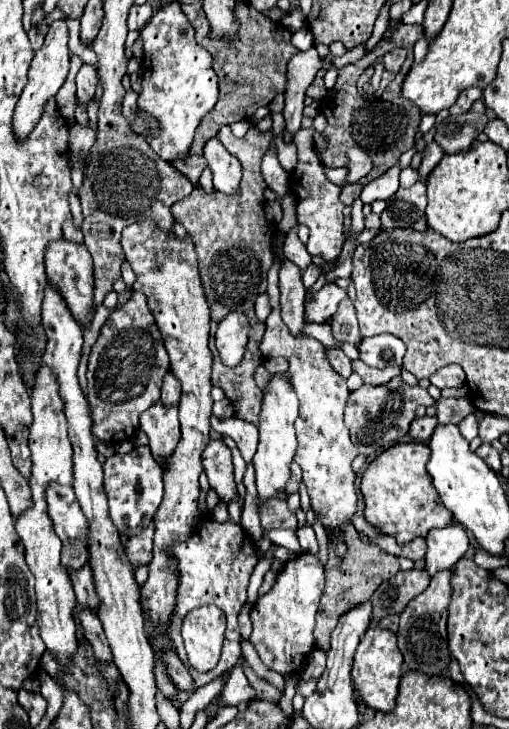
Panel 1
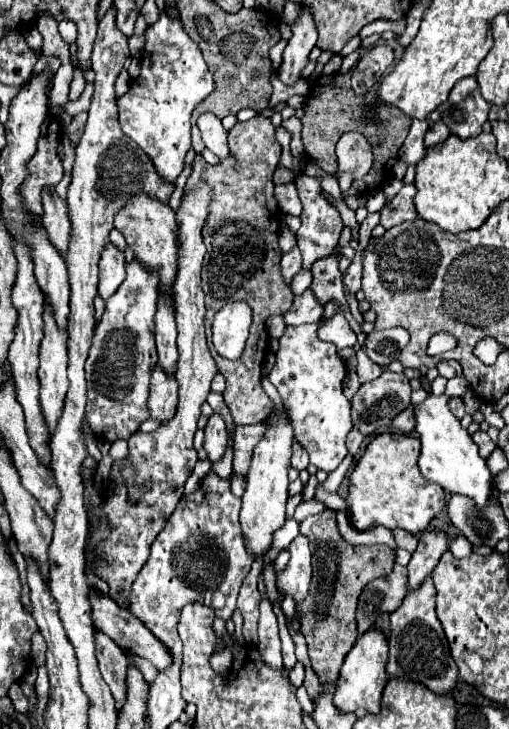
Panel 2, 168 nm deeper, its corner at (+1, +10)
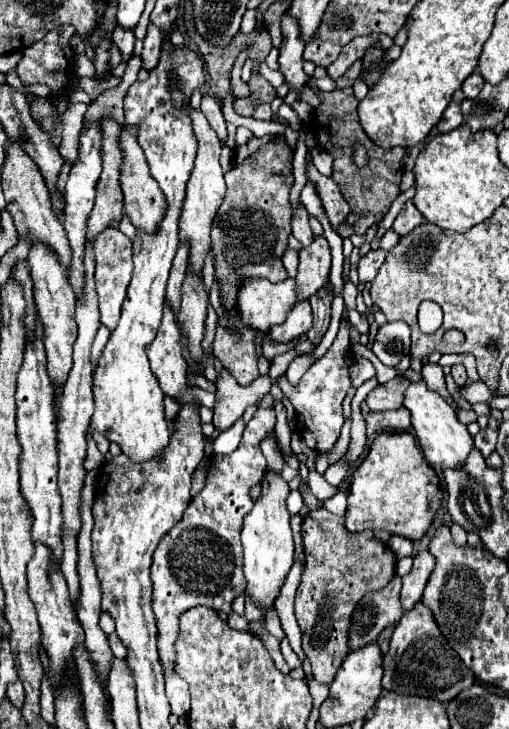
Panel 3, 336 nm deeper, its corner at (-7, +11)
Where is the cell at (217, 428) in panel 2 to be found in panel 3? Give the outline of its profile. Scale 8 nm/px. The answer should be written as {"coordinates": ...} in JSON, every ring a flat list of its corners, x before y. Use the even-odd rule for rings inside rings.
{"coordinates":[[221,370,221,374,215,380,217,392,215,392,215,416,213,426,217,430,227,430,237,418,243,416,243,412,251,406,263,400,265,394,269,394,271,380,269,376,259,376,253,386,239,386,237,380,229,374,229,370]]}

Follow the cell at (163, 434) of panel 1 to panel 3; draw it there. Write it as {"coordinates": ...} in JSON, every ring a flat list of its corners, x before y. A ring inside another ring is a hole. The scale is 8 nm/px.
{"coordinates":[[165,302,163,320,153,344,147,346,147,356,151,362,151,370,157,376,161,390,177,400,177,396,187,388,187,360,183,358,181,330,175,322,175,314]]}

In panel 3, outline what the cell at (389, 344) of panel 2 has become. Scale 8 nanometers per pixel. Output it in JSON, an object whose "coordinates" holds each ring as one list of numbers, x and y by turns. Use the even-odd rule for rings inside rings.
{"coordinates":[[387,322,379,328,371,350,385,366,397,366,401,358,409,356,409,346,411,346,409,326,405,322]]}

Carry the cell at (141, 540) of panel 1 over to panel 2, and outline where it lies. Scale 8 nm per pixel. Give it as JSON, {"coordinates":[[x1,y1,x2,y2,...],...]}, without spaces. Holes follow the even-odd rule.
{"coordinates":[[205,185,187,193,177,209,177,223,179,223,179,241,181,241,181,265,175,281,175,321,177,321,177,349,179,349,179,363,175,379,179,383,179,405,177,413,171,421,161,423,159,429,153,433,141,433,129,437,129,459,137,469,137,481,151,479,151,491,141,497,141,501,131,507,127,503,127,487,121,481,123,461,115,461,111,469,111,485,107,489,107,497,103,503,103,511,107,513,107,521,111,525,111,535,97,547,99,557,105,561,95,569,95,573,109,583,109,597,123,607,127,607,131,583,135,581,137,573,149,559,149,547,165,527,169,515,175,511,177,503,183,497,183,485,191,475,197,463,197,451,193,449,193,435,197,431,197,419,201,415,201,405,205,403,207,395,211,393,211,381,217,375,215,359,207,349,205,329,203,329,203,291,201,291,201,261,205,255,205,245,201,239,201,229,207,219,211,191]]}

